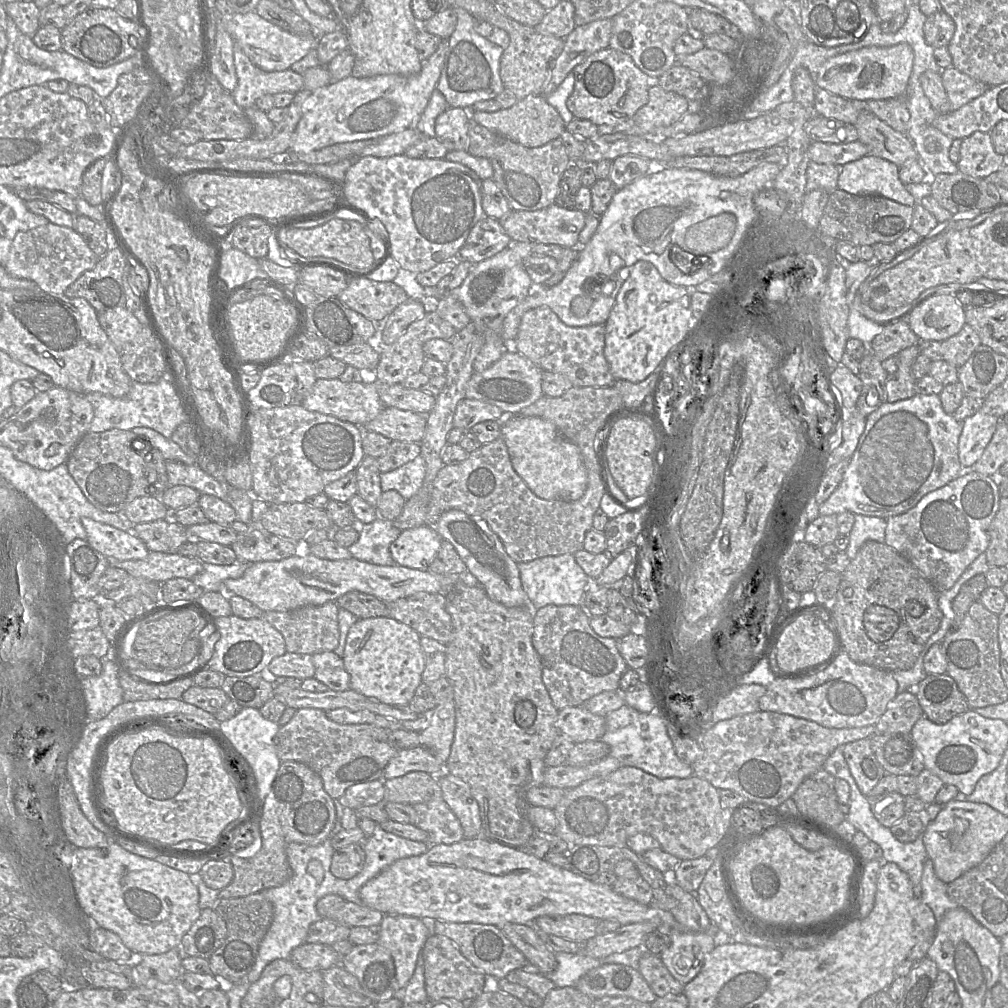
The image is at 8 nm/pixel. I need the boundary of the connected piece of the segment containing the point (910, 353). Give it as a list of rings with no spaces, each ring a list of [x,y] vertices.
[[[913,345],[897,354],[897,371],[889,375],[886,385],[886,401],[894,403],[916,394],[916,379],[912,375],[912,364],[919,355],[919,346]]]

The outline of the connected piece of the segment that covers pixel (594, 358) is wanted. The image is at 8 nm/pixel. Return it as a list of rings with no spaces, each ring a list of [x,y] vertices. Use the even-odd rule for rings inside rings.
[[[541,306],[524,313],[511,347],[543,371],[566,376],[573,387],[614,385],[615,378],[604,356],[604,324],[570,327],[565,325],[550,308]]]

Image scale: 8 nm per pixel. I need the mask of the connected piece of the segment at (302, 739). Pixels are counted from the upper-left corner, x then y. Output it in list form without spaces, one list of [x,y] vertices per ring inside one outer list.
[[[302,708],[296,710],[291,720],[279,728],[275,737],[275,747],[281,762],[297,761],[307,765],[322,778],[324,789],[331,798],[339,800],[350,786],[384,779],[385,767],[400,750],[389,742],[390,732],[391,730],[372,724],[339,724],[330,720],[323,710]]]

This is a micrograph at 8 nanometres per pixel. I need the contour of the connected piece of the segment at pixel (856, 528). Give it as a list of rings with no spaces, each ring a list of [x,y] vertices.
[[[855,515],[854,525],[849,533],[846,554],[852,560],[866,541],[885,541],[886,520],[884,518]]]

